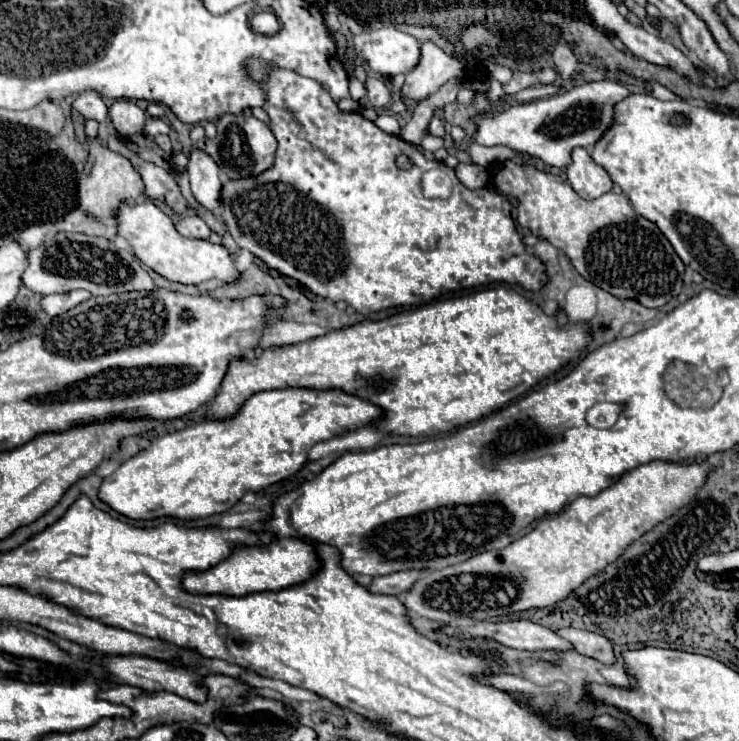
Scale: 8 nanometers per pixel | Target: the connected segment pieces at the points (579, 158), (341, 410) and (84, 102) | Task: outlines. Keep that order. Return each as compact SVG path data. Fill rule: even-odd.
M586 148L572 150L572 164L568 166L566 174L568 174L568 182L572 184L572 188L584 200L600 198L602 194L610 192L614 186L608 172L596 162L592 162L592 156Z
M284 388L258 392L248 398L242 410L230 420L204 420L186 426L184 430L162 434L154 442L140 450L138 456L128 458L118 470L104 478L98 498L118 514L132 520L200 520L214 514L228 512L248 490L258 492L270 484L276 484L296 474L306 464L308 450L322 440L330 440L336 434L368 426L382 416L382 410L362 398L344 394L340 390L308 390L308 388Z
M84 92L74 100L74 110L78 110L84 118L94 118L98 122L104 122L108 118L108 108L100 94L96 92Z

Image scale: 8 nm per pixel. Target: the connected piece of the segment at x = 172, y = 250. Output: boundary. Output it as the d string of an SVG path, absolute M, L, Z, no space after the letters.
M146 202L138 206L122 204L118 212L118 220L120 220L118 234L130 240L130 244L134 246L134 254L148 268L152 268L170 282L200 284L216 278L218 282L232 284L242 278L242 272L236 268L236 254L230 248L226 248L224 244L212 244L208 240L180 236L172 220L154 202Z

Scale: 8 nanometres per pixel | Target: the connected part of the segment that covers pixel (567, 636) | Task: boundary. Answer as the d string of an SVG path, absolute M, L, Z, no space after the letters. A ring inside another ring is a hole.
M560 628L560 630L556 630L556 634L560 634L560 638L564 638L564 640L568 640L574 646L574 650L582 656L590 656L602 664L614 662L612 644L602 634L578 630L578 628Z

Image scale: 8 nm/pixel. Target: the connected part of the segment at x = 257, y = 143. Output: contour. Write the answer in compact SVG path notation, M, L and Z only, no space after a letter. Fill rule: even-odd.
M224 114L218 122L216 122L218 134L216 138L202 138L198 142L192 144L192 148L196 150L204 150L222 170L224 178L232 180L240 180L240 178L252 178L256 174L262 174L264 170L272 168L274 164L274 154L276 154L276 138L272 134L272 130L260 122L258 118L254 118L252 114Z

